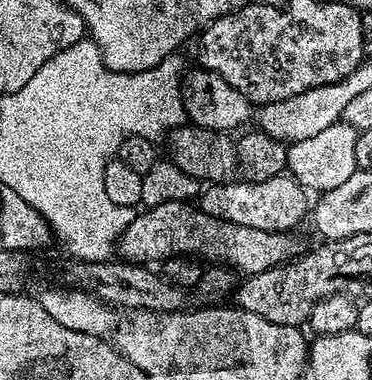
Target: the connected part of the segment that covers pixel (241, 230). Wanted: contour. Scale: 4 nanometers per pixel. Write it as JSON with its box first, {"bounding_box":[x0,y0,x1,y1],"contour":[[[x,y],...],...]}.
{"bounding_box":[115,201,303,277],"contour":[[[186,201],[155,205],[134,214],[131,225],[127,225],[127,229],[123,229],[121,238],[117,240],[115,247],[119,255],[121,251],[120,258],[131,263],[153,265],[156,259],[164,261],[174,257],[200,257],[202,260],[209,259],[205,261],[210,264],[224,265],[242,276],[248,277],[255,273],[263,273],[263,269],[280,267],[281,264],[288,263],[290,259],[298,258],[302,254],[303,248],[299,244],[293,243],[293,237],[288,231],[251,229],[247,225],[235,225],[226,219],[211,217],[206,211],[201,210],[200,206]]]}

